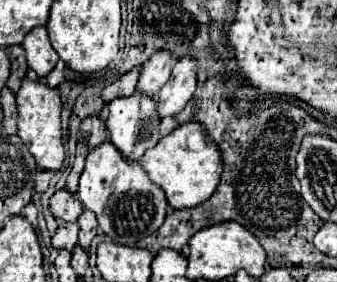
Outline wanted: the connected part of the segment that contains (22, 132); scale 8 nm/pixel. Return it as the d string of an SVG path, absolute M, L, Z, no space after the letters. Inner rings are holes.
M24 79L20 91L16 93L16 105L18 105L18 137L34 155L36 167L42 171L60 171L66 147L62 143L62 129L60 129L62 101L58 89L48 89L44 81Z

